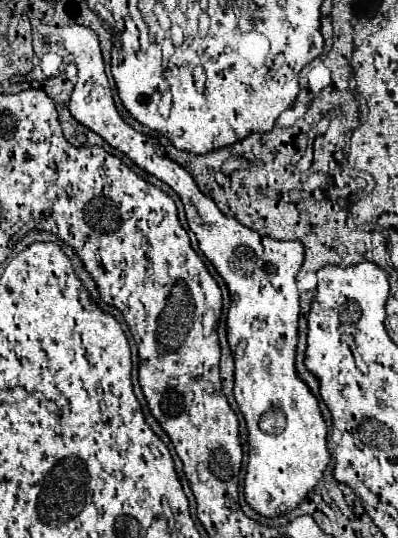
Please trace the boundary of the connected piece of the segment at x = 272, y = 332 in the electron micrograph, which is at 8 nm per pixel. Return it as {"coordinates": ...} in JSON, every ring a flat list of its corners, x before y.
{"coordinates":[[66,26,62,30,64,46,66,50,74,56,76,68,78,68,78,82,74,86,72,98,70,98,70,114,96,132,100,138,104,138,112,148,124,152,136,166,142,170,154,174,158,180,168,184,182,200,188,226,196,234,200,250,204,256,212,262,212,266,218,270,218,274,224,278,230,298,232,298,232,310,227,316,228,344,234,356,234,396,238,402,238,408,246,420,248,426,248,466,246,466,246,478,244,478,244,496,250,508,254,508,260,516,274,518,280,514,286,514,294,510,304,496,316,486,316,482,322,478,324,468,330,462,330,452,326,448,326,422,320,414,318,400,312,396,308,386,296,376,294,368,294,356,296,356,296,342,298,342,298,314,300,314,299,291,296,288,296,272,299,272,302,262,304,262,304,248,300,242,290,240,290,242,280,242,272,240,268,236,260,236,258,232,242,226,238,220,224,216,218,206,212,202,212,198,204,196,194,178,190,176,188,170,184,170,180,164,174,160,166,158,166,150,158,144,156,138,148,134,140,134,134,128,130,128,122,116,118,114,112,90,108,81,105,64,102,62,100,46,98,46,98,36,94,30,86,26]]}

